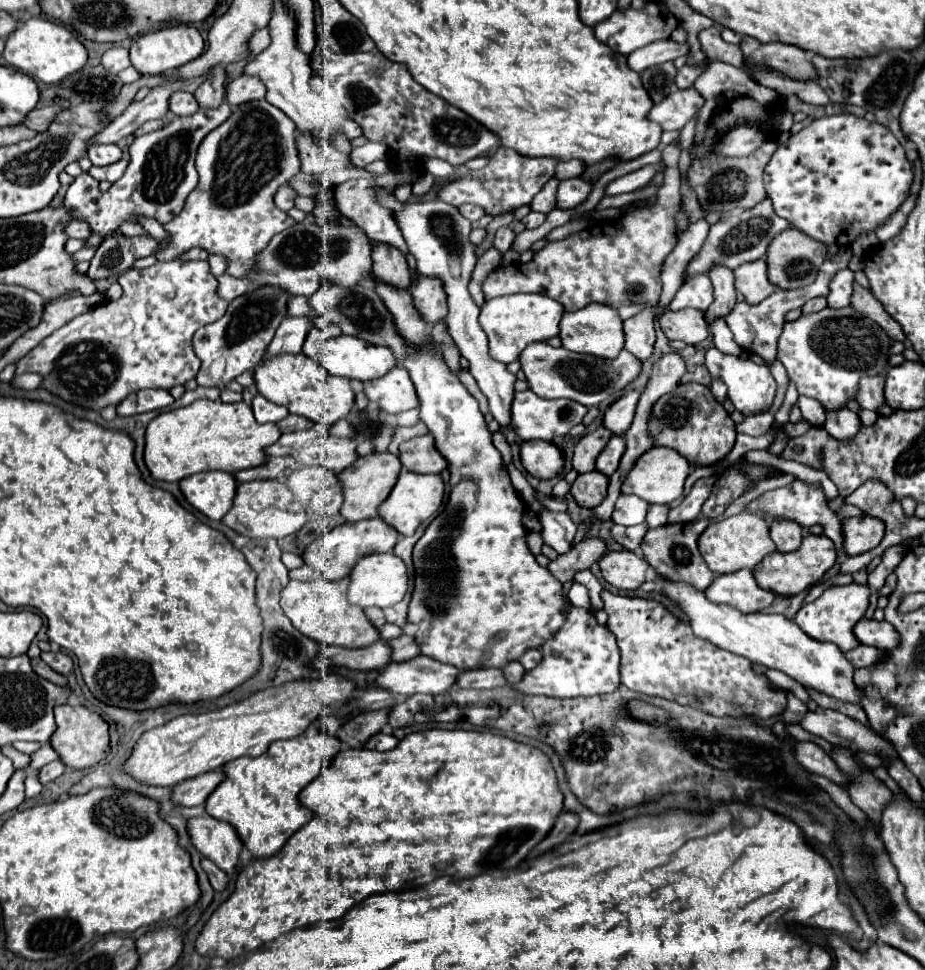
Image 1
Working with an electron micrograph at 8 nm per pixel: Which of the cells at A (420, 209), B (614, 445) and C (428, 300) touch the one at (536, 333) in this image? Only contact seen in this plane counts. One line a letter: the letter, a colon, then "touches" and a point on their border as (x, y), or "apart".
A: touches (487, 340)
B: apart
C: apart

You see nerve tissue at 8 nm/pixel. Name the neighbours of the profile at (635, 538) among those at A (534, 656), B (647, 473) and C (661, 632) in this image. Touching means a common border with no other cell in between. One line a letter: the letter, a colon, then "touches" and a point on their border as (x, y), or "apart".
A: apart
B: apart
C: apart

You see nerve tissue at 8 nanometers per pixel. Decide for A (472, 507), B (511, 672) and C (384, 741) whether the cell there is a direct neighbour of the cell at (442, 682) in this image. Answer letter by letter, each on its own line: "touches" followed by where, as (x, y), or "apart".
A: touches (440, 661)
B: apart
C: apart

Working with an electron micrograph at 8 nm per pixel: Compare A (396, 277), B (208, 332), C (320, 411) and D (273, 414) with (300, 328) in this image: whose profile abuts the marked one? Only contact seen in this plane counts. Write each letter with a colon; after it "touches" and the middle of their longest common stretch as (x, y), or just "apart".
A: apart
B: touches (272, 337)
C: touches (283, 354)
D: apart

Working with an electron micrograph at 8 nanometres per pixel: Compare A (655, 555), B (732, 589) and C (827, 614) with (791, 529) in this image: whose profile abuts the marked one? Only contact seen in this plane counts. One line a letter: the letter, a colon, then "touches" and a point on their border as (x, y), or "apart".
A: apart
B: apart
C: apart

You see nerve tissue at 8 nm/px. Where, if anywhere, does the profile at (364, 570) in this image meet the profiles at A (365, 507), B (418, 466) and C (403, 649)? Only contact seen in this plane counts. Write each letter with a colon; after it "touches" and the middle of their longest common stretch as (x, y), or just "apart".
A: apart
B: apart
C: apart

